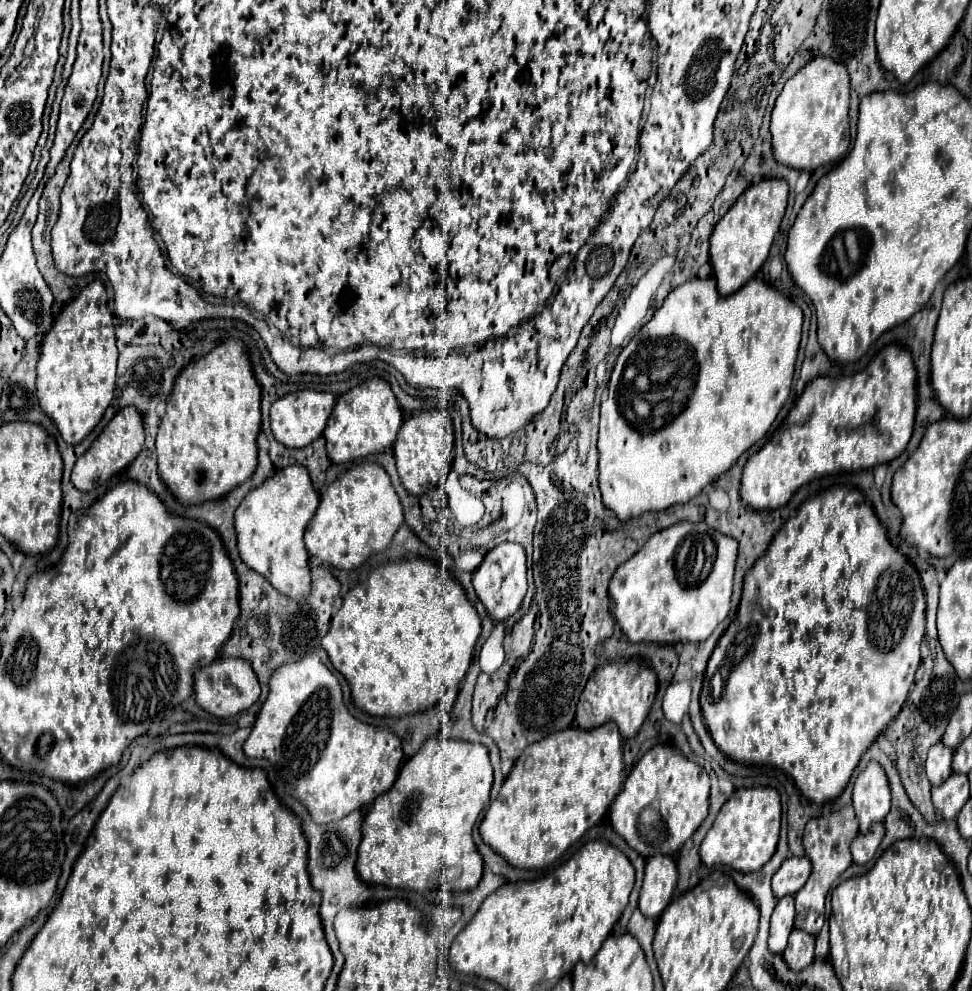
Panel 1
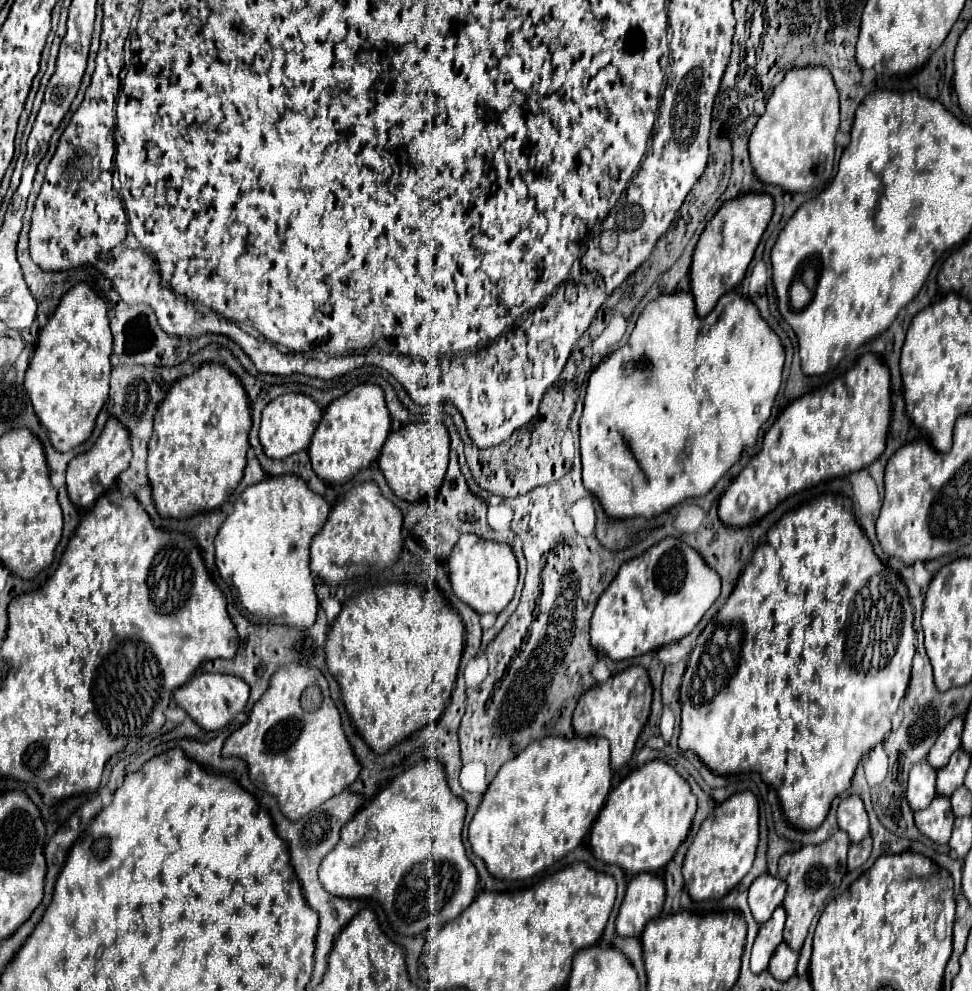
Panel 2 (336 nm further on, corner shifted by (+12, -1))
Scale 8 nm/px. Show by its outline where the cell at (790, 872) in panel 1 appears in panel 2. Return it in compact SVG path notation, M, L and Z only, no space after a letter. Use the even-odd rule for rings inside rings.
M770 874L758 876L748 890L748 904L754 920L758 924L764 924L772 916L772 912L782 904L784 894L786 894L784 880Z

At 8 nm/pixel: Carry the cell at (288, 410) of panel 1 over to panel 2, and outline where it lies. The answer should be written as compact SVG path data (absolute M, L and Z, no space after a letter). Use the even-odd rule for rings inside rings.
M304 394L278 396L262 412L262 424L260 424L258 438L260 438L264 454L272 460L280 460L300 450L306 450L312 440L314 430L320 424L320 418L322 418L322 408L310 396L304 396Z

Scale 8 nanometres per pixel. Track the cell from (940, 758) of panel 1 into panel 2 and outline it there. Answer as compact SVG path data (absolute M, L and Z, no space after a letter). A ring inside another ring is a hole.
M922 760L910 770L906 800L912 810L922 810L932 802L932 798L936 796L934 782L936 782L936 770L926 760Z

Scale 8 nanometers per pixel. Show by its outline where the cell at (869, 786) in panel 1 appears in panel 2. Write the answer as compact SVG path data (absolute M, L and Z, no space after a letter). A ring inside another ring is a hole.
M848 796L840 802L840 806L838 806L838 826L840 826L840 830L844 830L848 834L852 844L858 844L868 834L868 814L866 814L866 808L864 808L864 804L858 796Z

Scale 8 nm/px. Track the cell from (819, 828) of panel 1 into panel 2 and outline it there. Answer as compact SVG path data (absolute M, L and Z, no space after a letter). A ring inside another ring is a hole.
M838 830L834 832L826 842L818 846L804 846L798 852L786 854L780 858L778 864L778 876L788 884L786 896L784 896L784 910L786 910L786 928L784 928L784 942L794 950L800 952L804 938L808 934L808 928L814 920L814 916L824 908L826 898L840 886L842 876L846 874L846 852L850 848L848 836Z

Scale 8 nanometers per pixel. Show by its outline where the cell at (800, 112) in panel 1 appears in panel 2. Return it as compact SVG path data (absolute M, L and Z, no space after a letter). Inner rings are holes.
M792 68L786 72L782 82L774 88L772 96L766 102L764 114L758 118L750 134L750 160L760 182L780 186L786 192L812 192L824 186L834 170L834 138L838 132L840 108L838 108L838 90L834 86L832 74L828 68Z

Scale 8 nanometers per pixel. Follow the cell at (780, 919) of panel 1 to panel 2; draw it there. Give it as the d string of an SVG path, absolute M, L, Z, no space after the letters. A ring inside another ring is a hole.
M778 906L772 914L772 918L760 926L760 932L756 936L754 948L752 948L752 958L750 958L750 968L752 972L760 974L768 968L768 960L774 954L776 946L782 942L782 930L786 922L786 912L782 906Z

